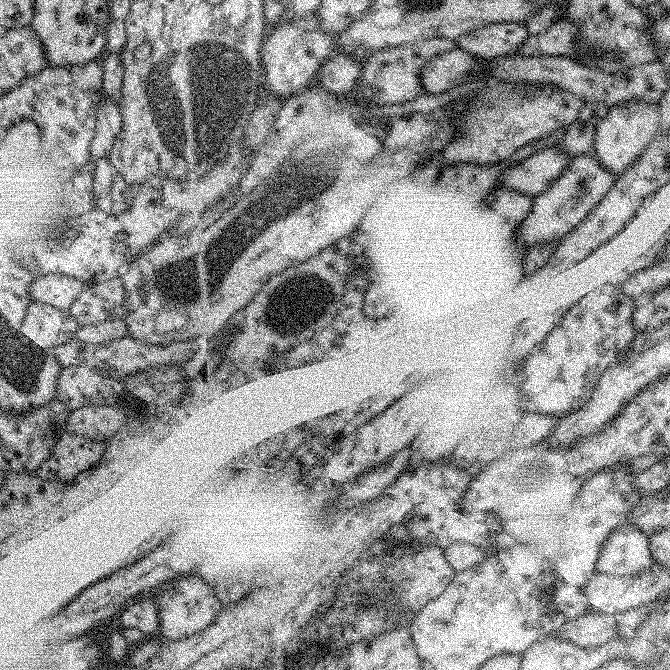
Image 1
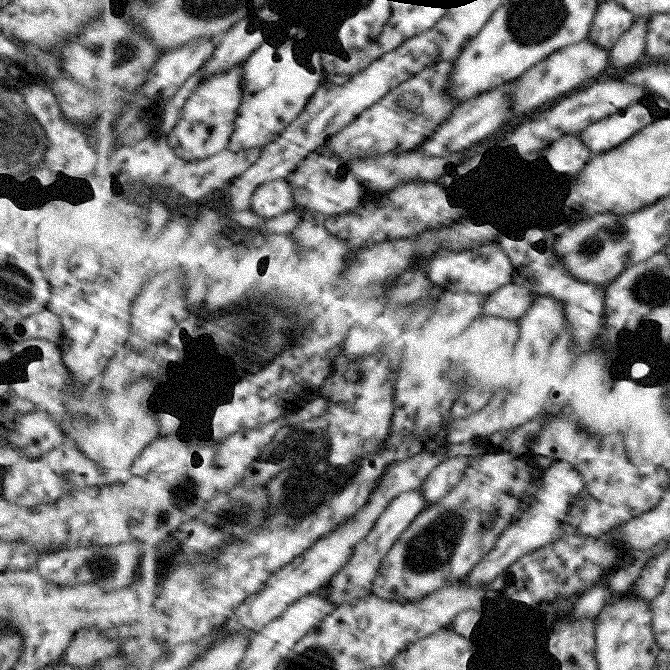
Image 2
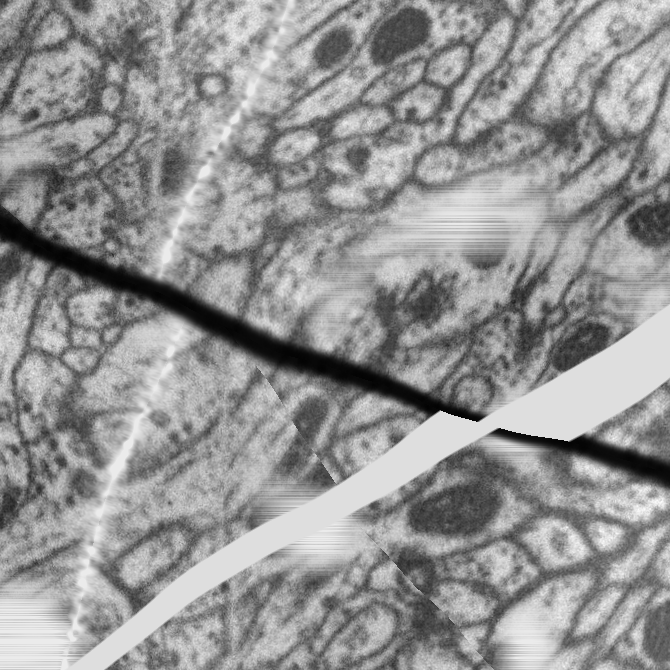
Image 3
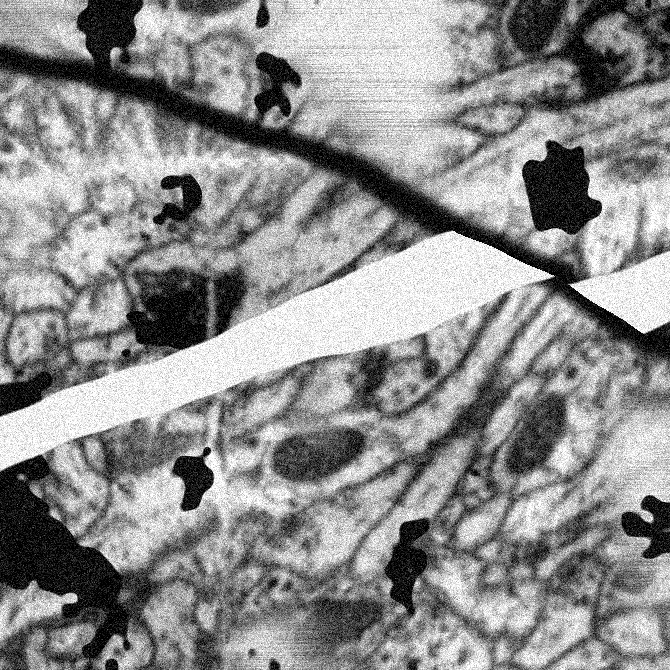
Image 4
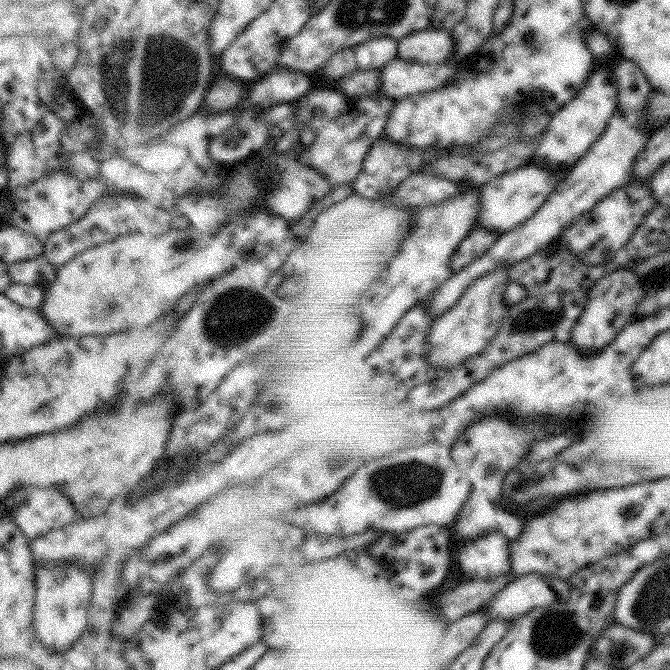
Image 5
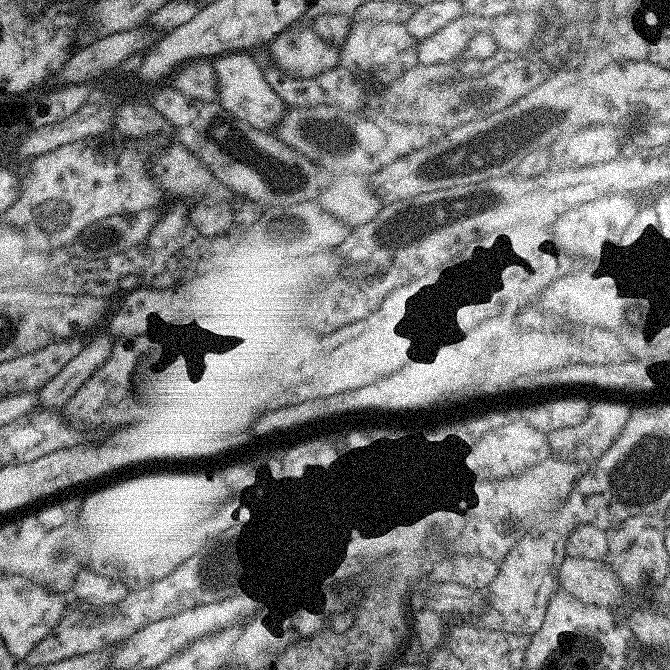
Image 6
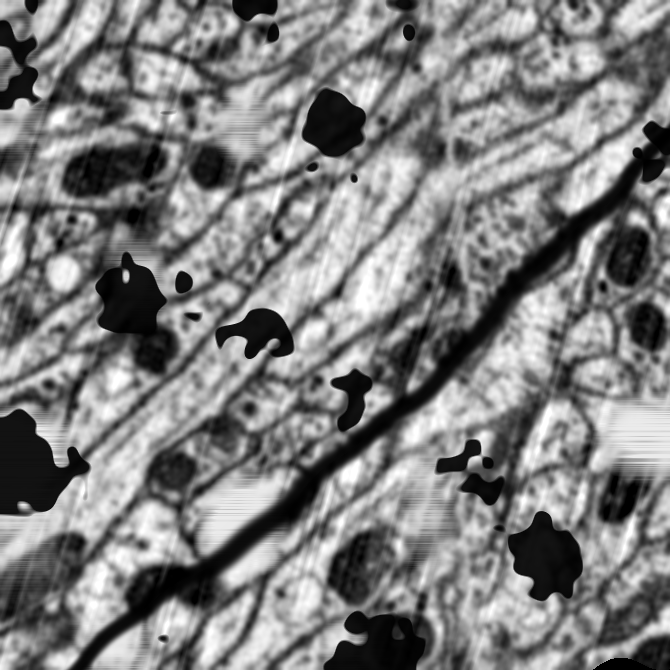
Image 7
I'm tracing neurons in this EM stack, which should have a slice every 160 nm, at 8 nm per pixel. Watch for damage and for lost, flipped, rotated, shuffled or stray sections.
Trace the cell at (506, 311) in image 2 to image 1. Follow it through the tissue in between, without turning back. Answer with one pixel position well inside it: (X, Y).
(538, 174)

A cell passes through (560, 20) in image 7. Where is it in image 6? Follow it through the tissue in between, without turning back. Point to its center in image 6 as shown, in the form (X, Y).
(642, 472)

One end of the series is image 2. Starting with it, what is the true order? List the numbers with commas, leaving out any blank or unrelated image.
2, 4, 1, 5, 3, 6, 7

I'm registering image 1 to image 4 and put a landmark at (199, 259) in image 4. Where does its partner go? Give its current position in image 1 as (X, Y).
(188, 238)

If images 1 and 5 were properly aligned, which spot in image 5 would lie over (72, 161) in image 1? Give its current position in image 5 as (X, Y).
(31, 126)

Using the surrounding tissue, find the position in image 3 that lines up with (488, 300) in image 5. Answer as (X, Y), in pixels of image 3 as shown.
(545, 326)

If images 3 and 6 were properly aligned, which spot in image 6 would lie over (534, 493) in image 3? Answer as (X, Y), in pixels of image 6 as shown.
(225, 126)

